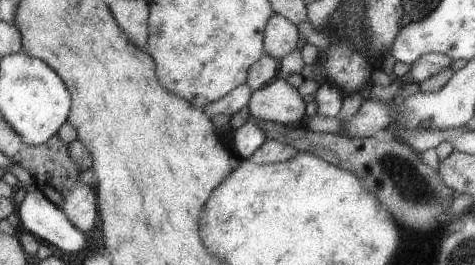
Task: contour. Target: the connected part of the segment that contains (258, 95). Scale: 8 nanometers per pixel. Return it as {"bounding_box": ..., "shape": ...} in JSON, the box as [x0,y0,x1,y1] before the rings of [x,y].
{"bounding_box":[248,79,306,126],"shape":[[[275,79],[254,90],[248,103],[251,117],[286,126],[302,125],[306,121],[306,103],[297,88],[285,79]]]}

